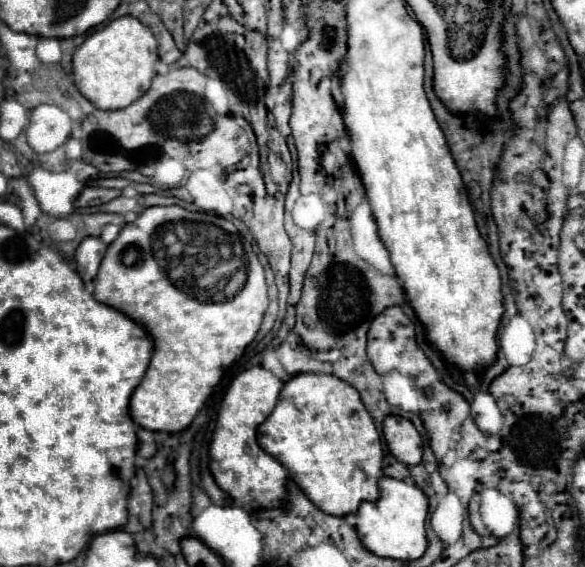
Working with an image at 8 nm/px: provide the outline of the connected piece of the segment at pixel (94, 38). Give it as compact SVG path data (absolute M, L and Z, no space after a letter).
M118 17L114 21L110 21L106 27L90 33L86 37L86 41L76 49L74 59L72 59L72 73L74 73L74 81L78 91L98 109L108 109L108 111L116 111L116 109L124 109L128 107L132 101L140 99L148 87L152 77L156 75L156 65L158 61L158 47L156 47L156 37L152 35L152 31L142 25L136 17Z

